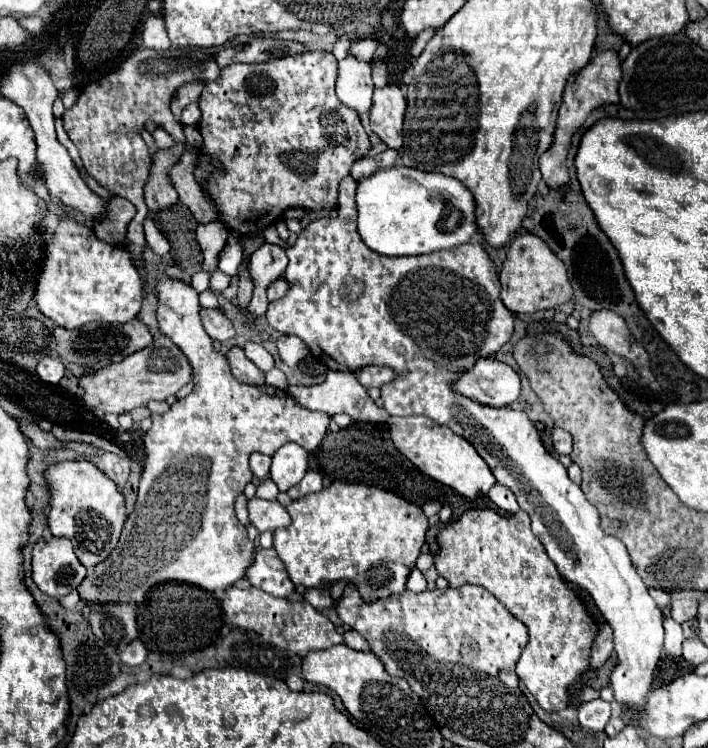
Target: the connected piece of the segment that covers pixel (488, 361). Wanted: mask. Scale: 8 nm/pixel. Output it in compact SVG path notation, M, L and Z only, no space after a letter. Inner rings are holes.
M480 358L454 382L454 392L488 406L508 406L520 396L520 376L496 358Z

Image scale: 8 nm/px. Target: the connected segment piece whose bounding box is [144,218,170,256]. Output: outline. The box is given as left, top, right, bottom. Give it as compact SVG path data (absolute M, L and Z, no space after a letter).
M146 218L146 222L144 222L144 232L146 232L146 242L148 242L148 246L152 248L154 254L164 256L164 254L170 250L168 240L166 240L164 234L156 228L156 224L154 224L152 218Z

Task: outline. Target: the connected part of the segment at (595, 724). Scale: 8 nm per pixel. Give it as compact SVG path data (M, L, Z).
M602 698L592 700L592 702L584 702L580 706L578 720L584 728L602 732L604 726L608 724L608 720L610 720L610 702L604 702Z

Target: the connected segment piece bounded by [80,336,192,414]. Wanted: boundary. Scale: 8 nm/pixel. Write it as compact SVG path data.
M156 336L154 346L146 346L144 350L130 354L122 362L116 362L94 374L84 376L80 380L80 386L86 390L82 400L88 406L98 408L102 412L122 414L146 404L150 398L166 400L168 396L174 396L190 380L192 380L192 366L188 358L182 354L182 350L168 336Z

